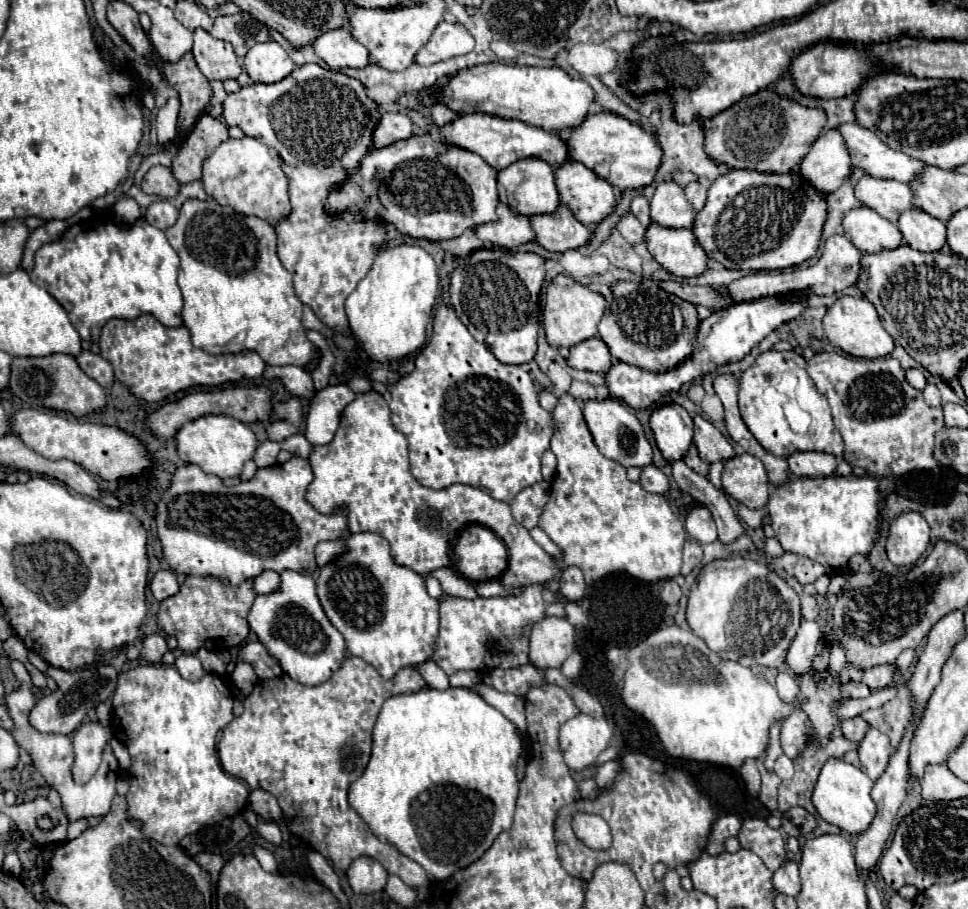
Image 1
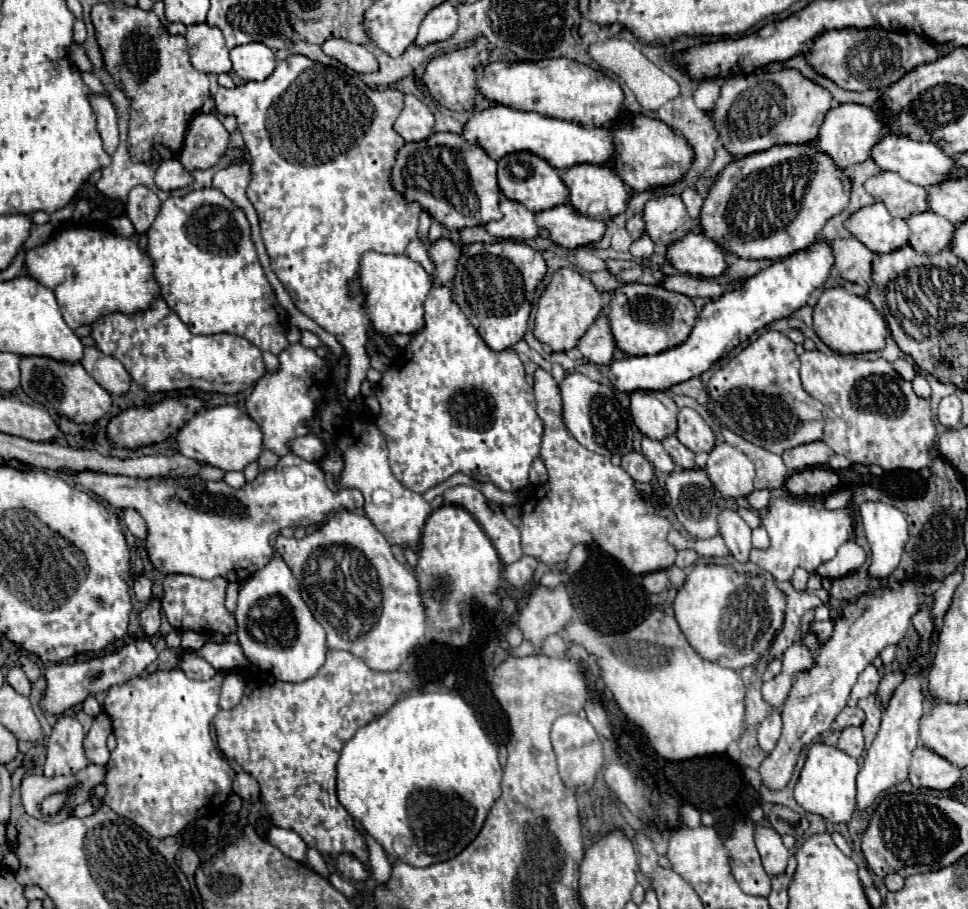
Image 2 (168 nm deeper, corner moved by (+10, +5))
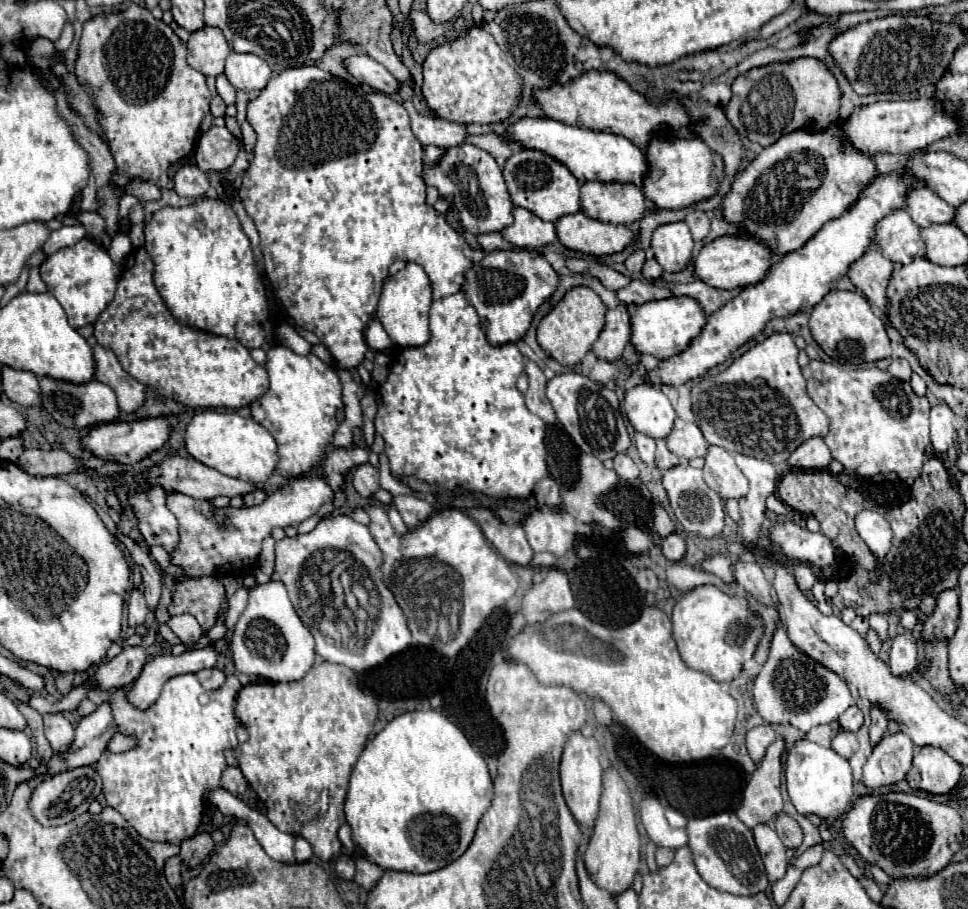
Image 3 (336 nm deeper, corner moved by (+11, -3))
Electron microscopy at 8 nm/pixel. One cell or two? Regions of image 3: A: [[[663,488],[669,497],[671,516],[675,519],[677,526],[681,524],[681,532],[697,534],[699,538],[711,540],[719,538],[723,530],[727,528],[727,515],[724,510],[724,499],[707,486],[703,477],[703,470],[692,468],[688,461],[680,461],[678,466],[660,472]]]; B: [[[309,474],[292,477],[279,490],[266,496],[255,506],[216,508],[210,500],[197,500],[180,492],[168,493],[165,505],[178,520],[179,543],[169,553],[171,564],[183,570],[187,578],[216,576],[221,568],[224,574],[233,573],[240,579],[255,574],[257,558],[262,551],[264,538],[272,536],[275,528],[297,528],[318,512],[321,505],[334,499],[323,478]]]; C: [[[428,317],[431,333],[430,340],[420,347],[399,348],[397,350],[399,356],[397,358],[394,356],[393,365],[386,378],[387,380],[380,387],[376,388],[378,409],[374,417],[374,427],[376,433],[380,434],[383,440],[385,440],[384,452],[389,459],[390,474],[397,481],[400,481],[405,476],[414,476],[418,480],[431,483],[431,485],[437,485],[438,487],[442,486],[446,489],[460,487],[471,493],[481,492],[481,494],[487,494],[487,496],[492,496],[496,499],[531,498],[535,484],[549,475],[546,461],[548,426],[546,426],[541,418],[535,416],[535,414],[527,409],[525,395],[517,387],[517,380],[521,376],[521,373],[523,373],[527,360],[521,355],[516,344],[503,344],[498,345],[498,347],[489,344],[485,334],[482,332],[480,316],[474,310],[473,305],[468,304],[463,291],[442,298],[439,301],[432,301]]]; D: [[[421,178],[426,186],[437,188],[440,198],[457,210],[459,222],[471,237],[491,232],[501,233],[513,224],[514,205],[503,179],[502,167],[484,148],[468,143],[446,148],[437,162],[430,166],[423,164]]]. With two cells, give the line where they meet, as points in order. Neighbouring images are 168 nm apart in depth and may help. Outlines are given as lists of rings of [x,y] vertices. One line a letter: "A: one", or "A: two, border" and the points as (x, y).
A: one
B: one
C: one
D: one

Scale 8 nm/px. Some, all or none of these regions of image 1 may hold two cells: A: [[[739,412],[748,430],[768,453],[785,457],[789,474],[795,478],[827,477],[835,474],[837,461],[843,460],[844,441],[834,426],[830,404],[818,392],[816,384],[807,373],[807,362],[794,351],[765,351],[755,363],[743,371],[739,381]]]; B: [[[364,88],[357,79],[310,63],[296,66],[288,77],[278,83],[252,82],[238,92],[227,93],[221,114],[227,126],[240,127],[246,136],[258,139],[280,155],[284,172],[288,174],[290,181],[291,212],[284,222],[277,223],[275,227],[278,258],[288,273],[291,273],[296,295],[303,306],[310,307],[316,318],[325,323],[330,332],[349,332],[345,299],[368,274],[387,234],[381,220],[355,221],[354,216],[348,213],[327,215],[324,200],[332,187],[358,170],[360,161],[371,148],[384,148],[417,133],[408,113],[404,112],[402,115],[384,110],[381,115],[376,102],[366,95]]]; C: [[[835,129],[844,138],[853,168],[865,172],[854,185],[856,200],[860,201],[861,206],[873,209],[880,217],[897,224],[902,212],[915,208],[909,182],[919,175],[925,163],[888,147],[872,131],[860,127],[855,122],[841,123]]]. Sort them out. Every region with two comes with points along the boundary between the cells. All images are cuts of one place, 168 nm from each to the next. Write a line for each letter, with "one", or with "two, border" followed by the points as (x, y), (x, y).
A: two, border (786, 458), (795, 450), (817, 450), (828, 452), (836, 461)
B: two, border (381, 115), (371, 130), (371, 147)
C: two, border (865, 174), (878, 178), (900, 180), (908, 184)

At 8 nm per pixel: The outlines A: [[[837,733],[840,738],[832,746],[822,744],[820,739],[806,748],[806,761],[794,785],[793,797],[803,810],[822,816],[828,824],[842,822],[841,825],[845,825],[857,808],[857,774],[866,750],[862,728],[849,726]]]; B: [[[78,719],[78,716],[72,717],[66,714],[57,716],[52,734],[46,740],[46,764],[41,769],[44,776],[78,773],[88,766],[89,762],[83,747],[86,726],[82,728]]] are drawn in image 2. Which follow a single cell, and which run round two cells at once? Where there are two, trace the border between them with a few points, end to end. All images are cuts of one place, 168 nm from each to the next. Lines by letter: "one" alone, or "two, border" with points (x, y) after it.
A: two, border (835, 742), (840, 749), (859, 762)
B: one

